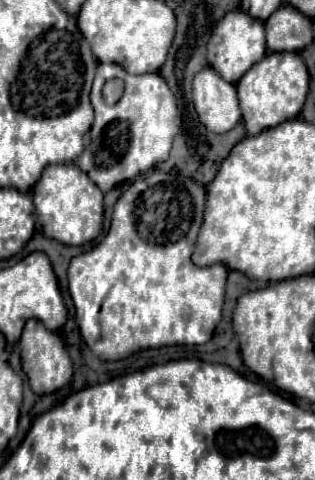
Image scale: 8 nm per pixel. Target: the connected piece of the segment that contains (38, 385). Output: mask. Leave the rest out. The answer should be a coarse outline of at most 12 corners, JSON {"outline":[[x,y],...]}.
{"outline":[[39,320],[19,340],[23,370],[35,394],[69,384],[65,344]]}

